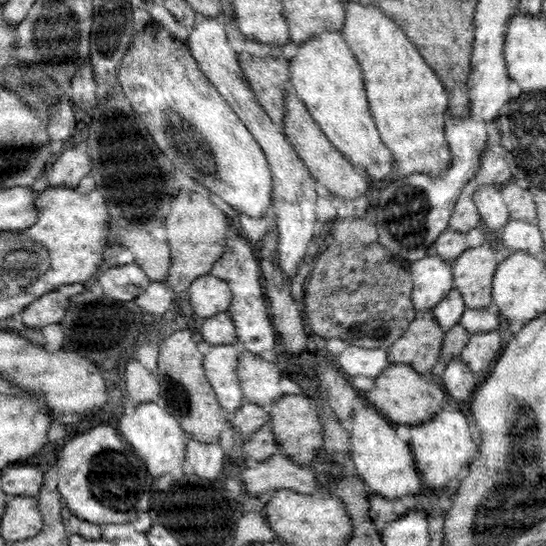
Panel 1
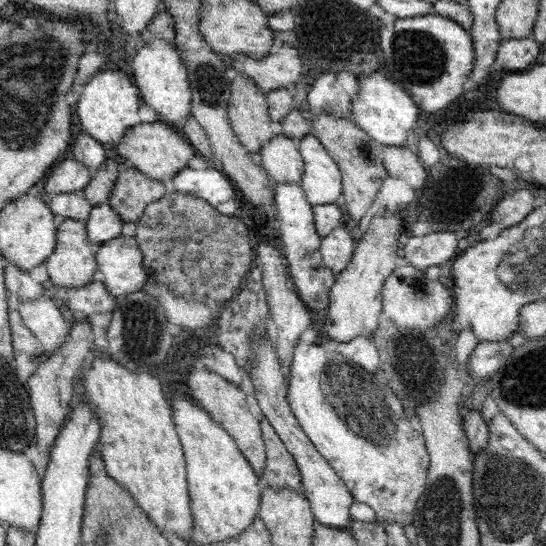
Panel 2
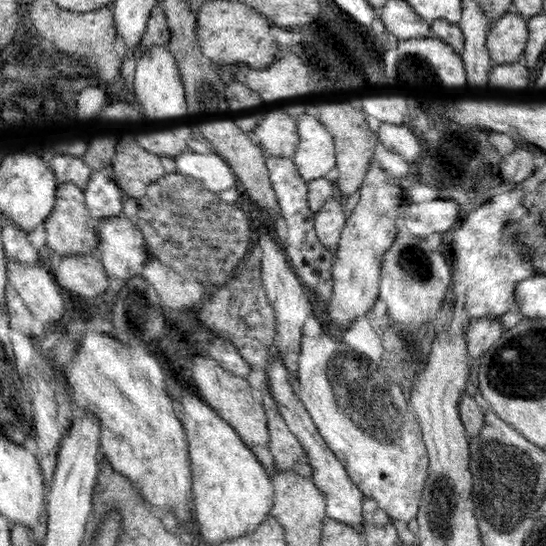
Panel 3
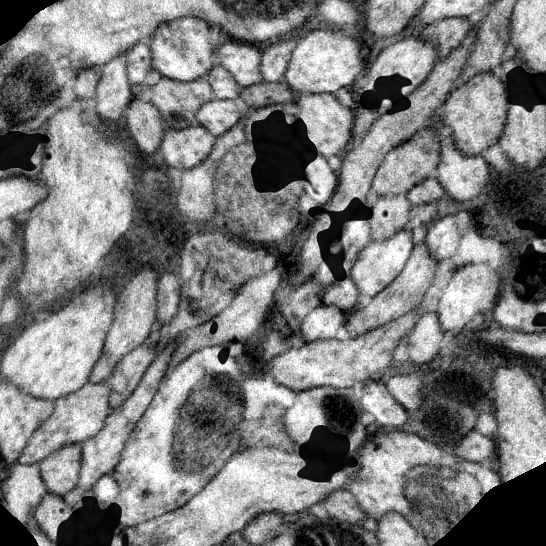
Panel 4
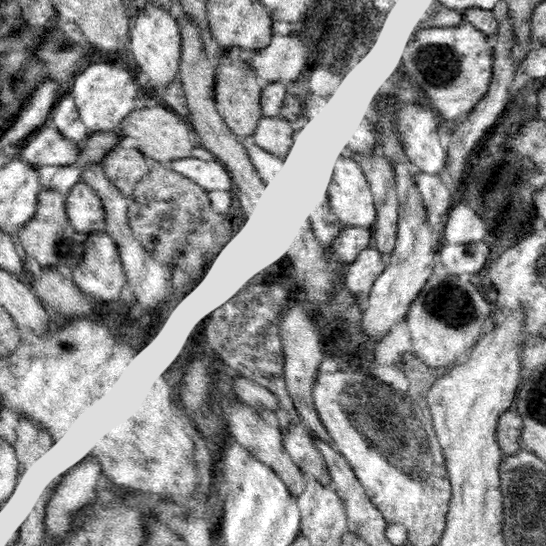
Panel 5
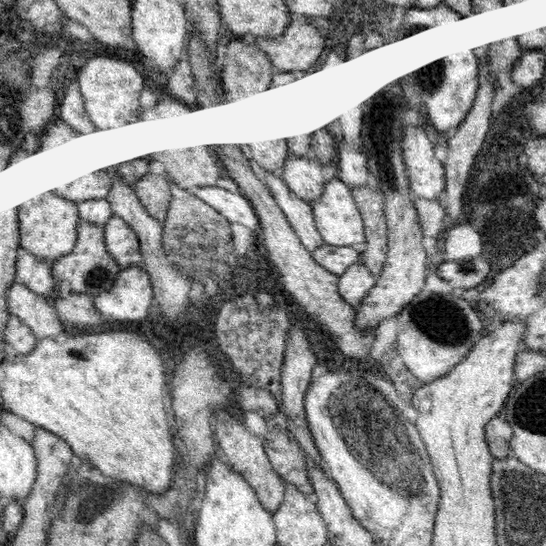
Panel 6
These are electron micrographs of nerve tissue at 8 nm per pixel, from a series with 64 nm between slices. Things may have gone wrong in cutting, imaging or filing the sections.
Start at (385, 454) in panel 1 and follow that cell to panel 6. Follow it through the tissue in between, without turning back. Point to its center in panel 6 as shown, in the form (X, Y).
(160, 24)

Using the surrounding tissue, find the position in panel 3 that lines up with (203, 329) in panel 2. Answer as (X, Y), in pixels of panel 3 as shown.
(201, 313)

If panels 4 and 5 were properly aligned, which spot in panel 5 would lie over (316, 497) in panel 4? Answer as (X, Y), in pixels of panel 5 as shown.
(507, 374)

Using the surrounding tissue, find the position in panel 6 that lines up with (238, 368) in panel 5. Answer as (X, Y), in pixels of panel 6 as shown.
(236, 371)

